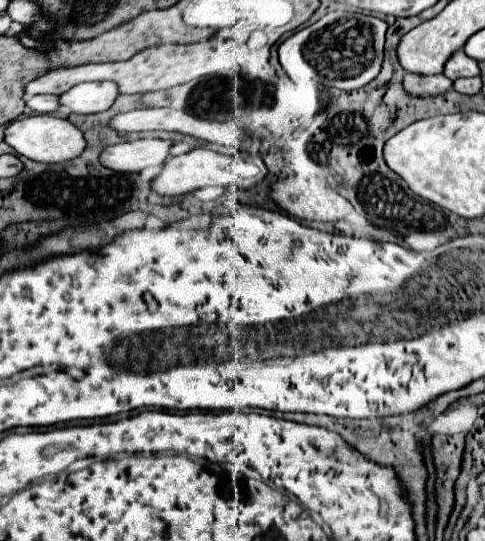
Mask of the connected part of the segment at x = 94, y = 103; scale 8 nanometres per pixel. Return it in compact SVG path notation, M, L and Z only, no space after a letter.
M87 81L71 87L61 95L61 105L71 113L101 113L107 111L119 97L113 81Z

